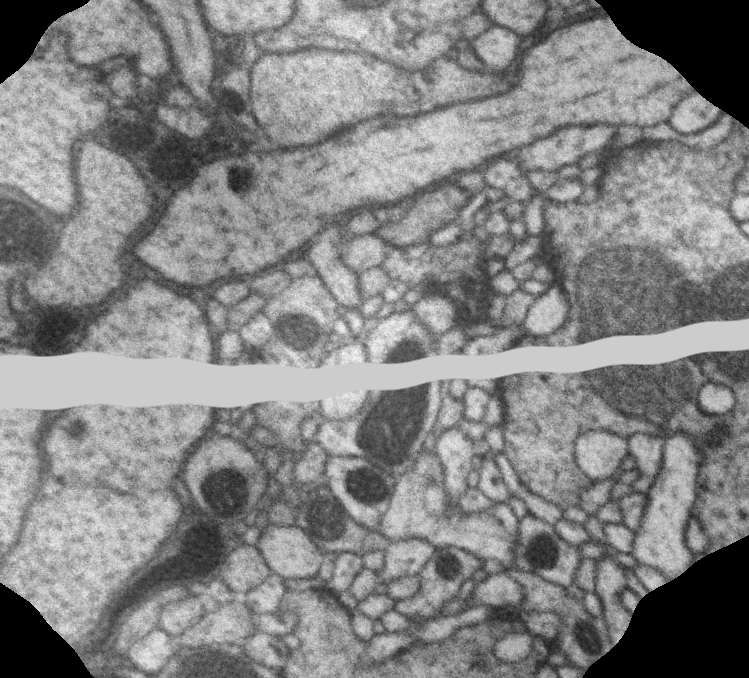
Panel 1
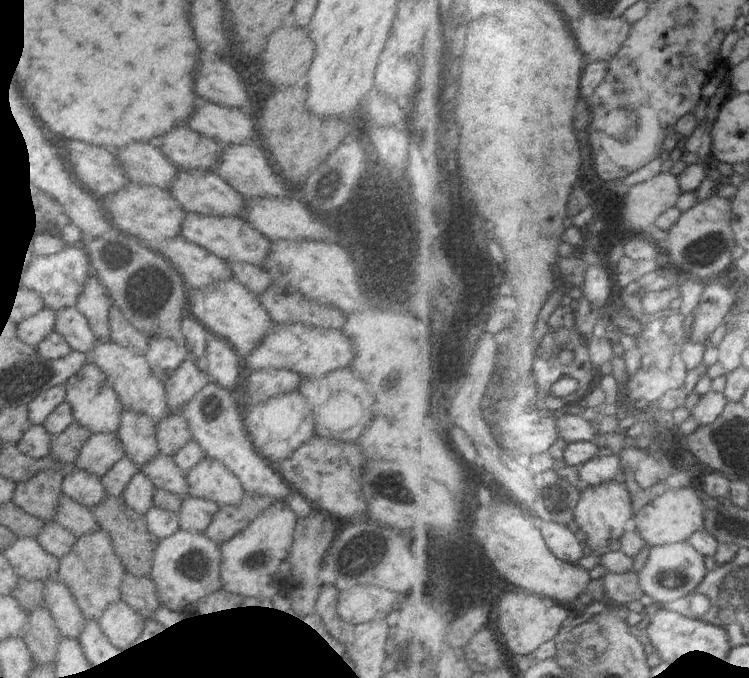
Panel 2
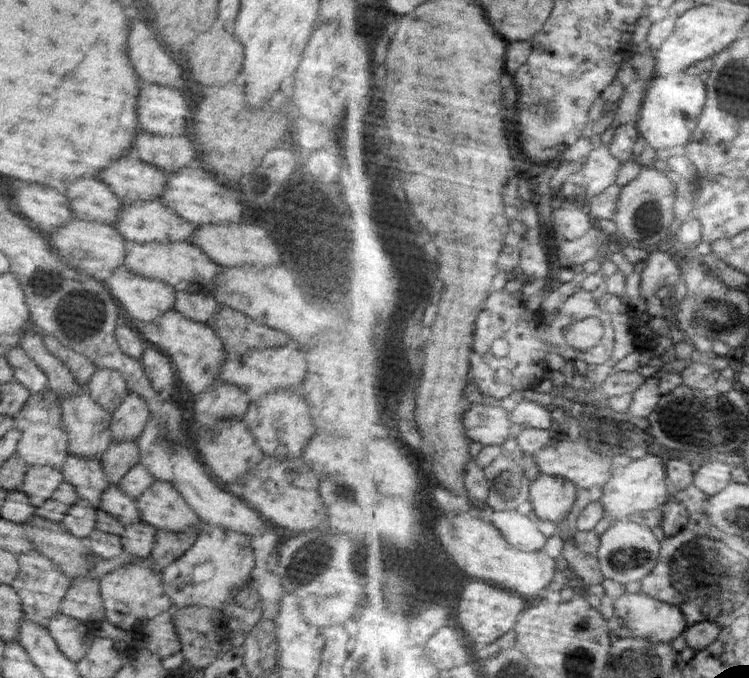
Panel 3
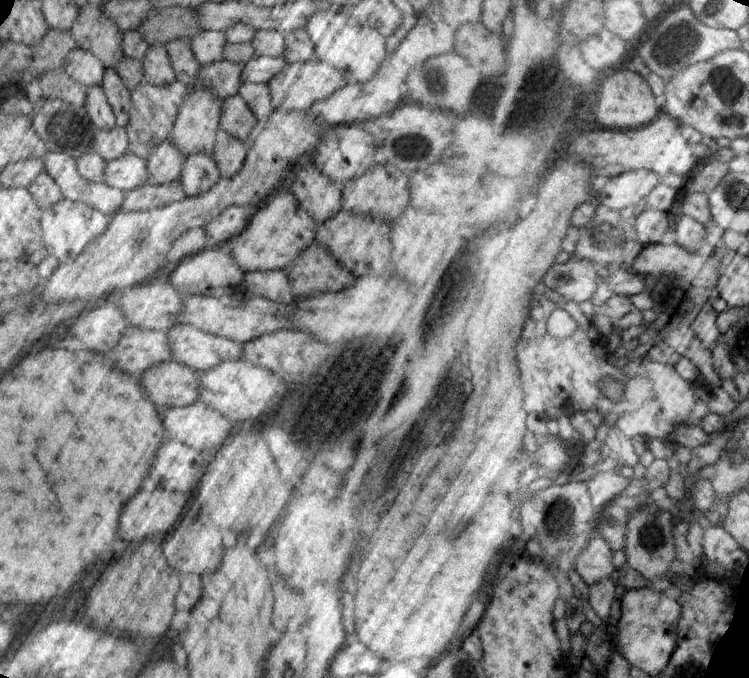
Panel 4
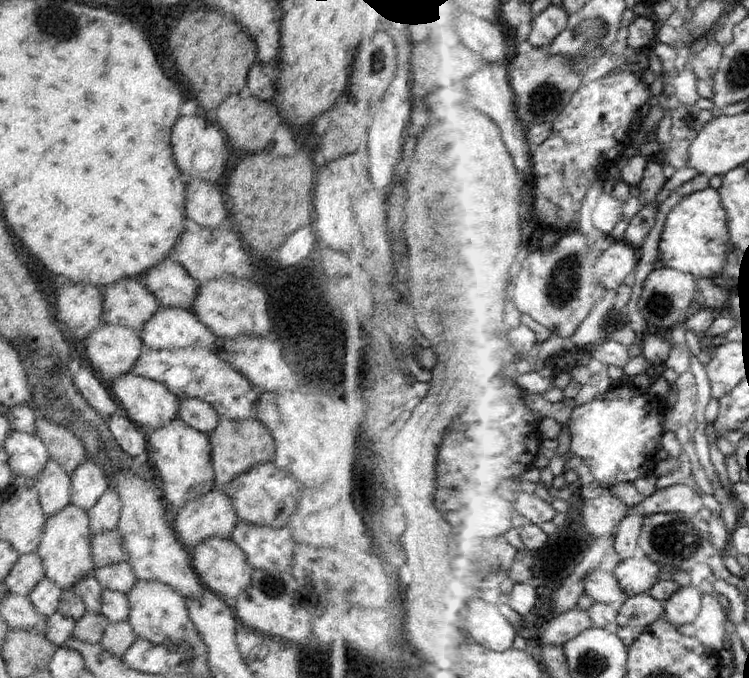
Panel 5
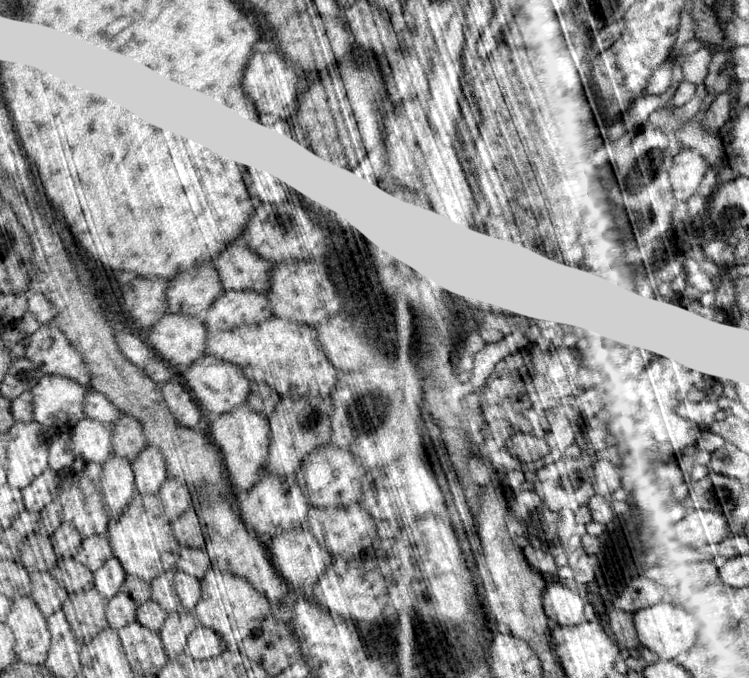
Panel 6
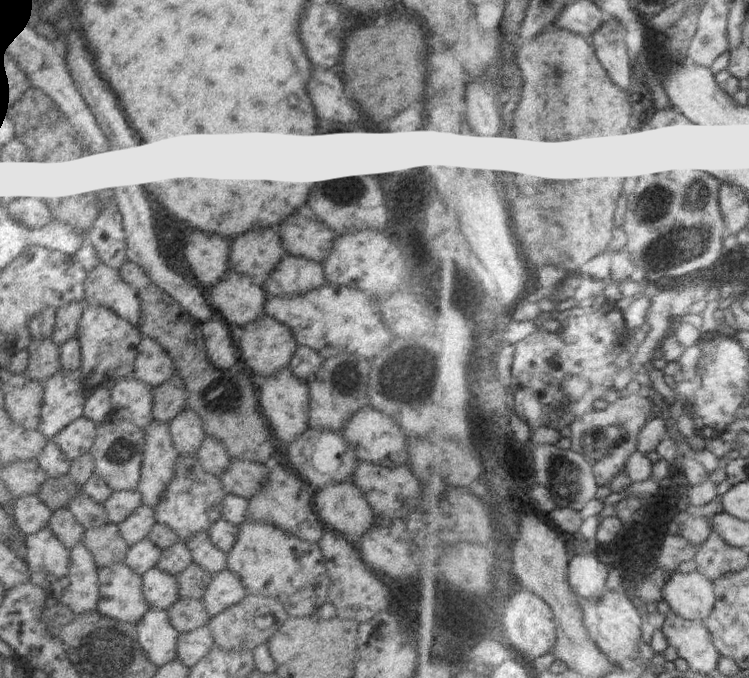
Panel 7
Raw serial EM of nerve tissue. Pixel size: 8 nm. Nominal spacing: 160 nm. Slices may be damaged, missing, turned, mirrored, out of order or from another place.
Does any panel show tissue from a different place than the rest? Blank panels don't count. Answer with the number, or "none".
1

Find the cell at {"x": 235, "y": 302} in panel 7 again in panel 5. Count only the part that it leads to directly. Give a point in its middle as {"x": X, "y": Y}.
{"x": 114, "y": 350}

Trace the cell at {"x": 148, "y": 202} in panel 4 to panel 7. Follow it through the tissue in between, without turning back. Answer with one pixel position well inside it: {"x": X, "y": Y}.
{"x": 169, "y": 397}

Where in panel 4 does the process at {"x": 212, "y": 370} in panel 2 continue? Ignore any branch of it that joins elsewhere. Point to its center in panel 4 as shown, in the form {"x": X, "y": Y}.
{"x": 229, "y": 223}

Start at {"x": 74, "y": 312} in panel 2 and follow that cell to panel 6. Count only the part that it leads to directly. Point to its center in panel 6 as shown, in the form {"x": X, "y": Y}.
{"x": 91, "y": 440}

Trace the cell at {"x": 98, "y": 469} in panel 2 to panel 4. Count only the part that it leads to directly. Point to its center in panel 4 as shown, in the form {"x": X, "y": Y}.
{"x": 159, "y": 70}

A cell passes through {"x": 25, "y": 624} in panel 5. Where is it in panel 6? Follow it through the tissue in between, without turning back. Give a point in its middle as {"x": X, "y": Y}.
{"x": 76, "y": 578}

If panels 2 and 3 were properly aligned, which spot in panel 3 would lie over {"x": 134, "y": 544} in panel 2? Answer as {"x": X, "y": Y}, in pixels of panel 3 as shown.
{"x": 89, "y": 566}

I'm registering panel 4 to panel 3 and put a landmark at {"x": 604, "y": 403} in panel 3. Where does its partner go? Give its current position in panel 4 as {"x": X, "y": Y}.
{"x": 669, "y": 333}

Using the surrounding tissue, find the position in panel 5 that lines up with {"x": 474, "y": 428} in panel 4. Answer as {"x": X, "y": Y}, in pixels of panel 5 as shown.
{"x": 445, "y": 356}

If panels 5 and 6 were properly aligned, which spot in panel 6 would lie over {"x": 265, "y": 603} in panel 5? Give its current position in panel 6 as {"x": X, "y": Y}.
{"x": 327, "y": 576}

